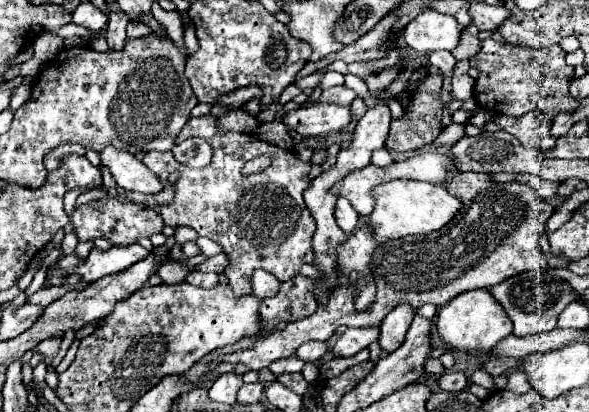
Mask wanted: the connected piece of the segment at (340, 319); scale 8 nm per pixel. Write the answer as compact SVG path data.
M456 172L446 188L462 202L462 208L444 228L424 236L386 240L372 254L376 300L368 312L356 312L352 284L342 284L334 288L326 308L318 306L316 314L290 322L284 330L260 338L252 350L234 352L220 360L232 364L242 362L252 370L262 370L274 360L292 356L300 344L310 340L330 340L332 332L342 324L358 328L380 326L382 318L400 304L410 304L414 310L424 304L444 306L460 292L490 288L520 272L546 268L546 260L538 248L538 238L548 220L548 206L534 188L518 182L496 184L490 182L488 174L480 172Z

